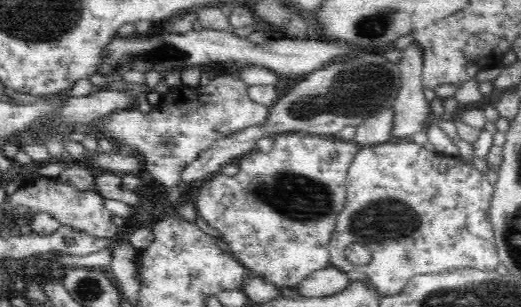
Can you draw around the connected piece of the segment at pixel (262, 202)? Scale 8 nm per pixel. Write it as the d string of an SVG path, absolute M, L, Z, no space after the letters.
M303 132L294 133L279 133L272 135L274 139L274 146L270 152L261 152L254 150L249 152L245 158L241 159L239 164L239 172L235 176L225 176L225 174L215 173L209 180L205 180L199 190L197 190L197 198L195 198L195 208L197 214L207 226L215 228L221 234L223 244L233 250L231 252L232 258L242 263L244 267L252 270L255 274L267 279L276 287L299 285L302 280L305 280L312 272L330 266L330 256L328 251L328 240L335 228L337 218L346 202L346 179L347 168L351 166L351 161L355 155L360 151L360 147L352 141L333 141L325 139L323 135L312 135Z

